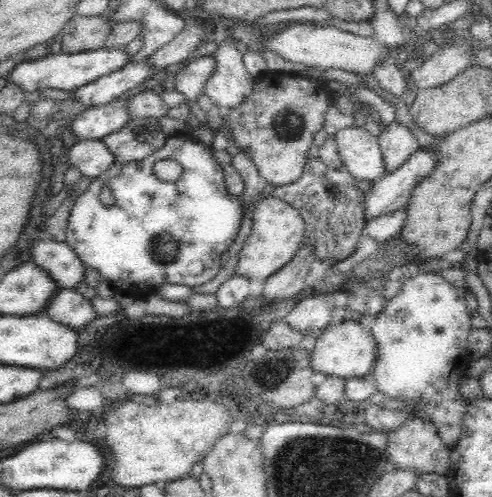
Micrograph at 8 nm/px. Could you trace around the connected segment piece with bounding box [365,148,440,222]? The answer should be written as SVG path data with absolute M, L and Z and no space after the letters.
M419 149L398 170L376 180L372 190L366 193L367 222L404 207L416 186L423 178L428 178L438 168L438 164L440 159L432 149Z

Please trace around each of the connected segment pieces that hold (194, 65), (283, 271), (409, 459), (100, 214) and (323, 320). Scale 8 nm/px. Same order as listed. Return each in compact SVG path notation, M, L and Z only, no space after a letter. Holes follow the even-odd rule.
M214 55L196 58L185 63L173 75L173 88L188 100L196 101L203 92L204 82L214 72Z
M301 245L298 252L282 268L267 277L261 297L262 302L275 304L280 301L291 302L305 288L304 277L314 260L310 245Z
M413 417L396 430L389 432L386 458L398 469L412 469L418 474L438 473L445 474L450 466L451 448L446 447L439 438L435 423L423 422L422 419Z
M167 137L160 149L143 160L128 162L122 166L118 176L110 178L105 184L92 180L72 204L65 241L84 267L94 268L114 287L132 290L133 284L149 284L154 288L162 284L182 284L187 288L203 285L218 274L222 254L232 246L243 220L240 196L227 192L223 177L223 166L213 158L213 148L184 138ZM167 159L176 160L184 168L178 182L161 182L152 171L154 162ZM104 186L114 195L111 206L105 206L100 201Z
M314 296L298 300L296 306L290 307L282 319L300 335L313 335L330 324L332 311L332 306L326 304L321 296Z

